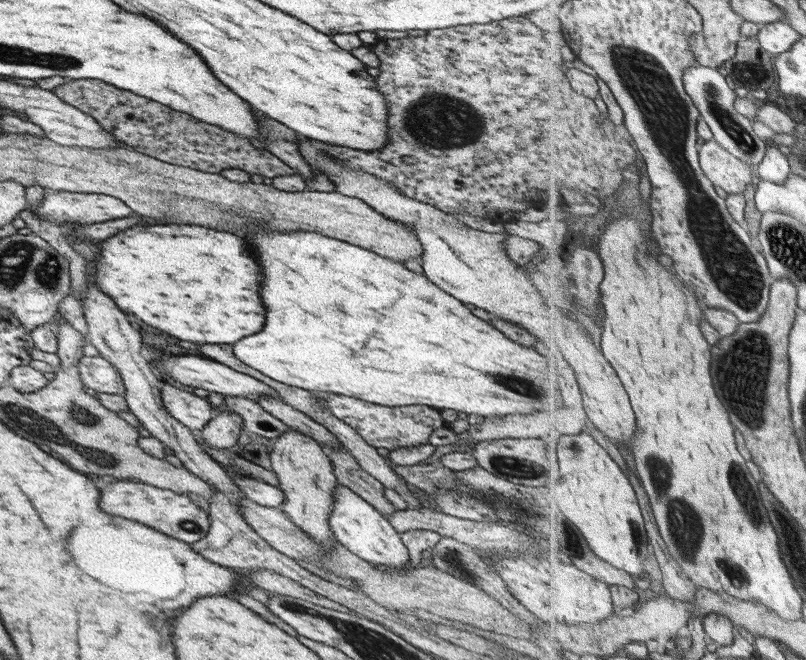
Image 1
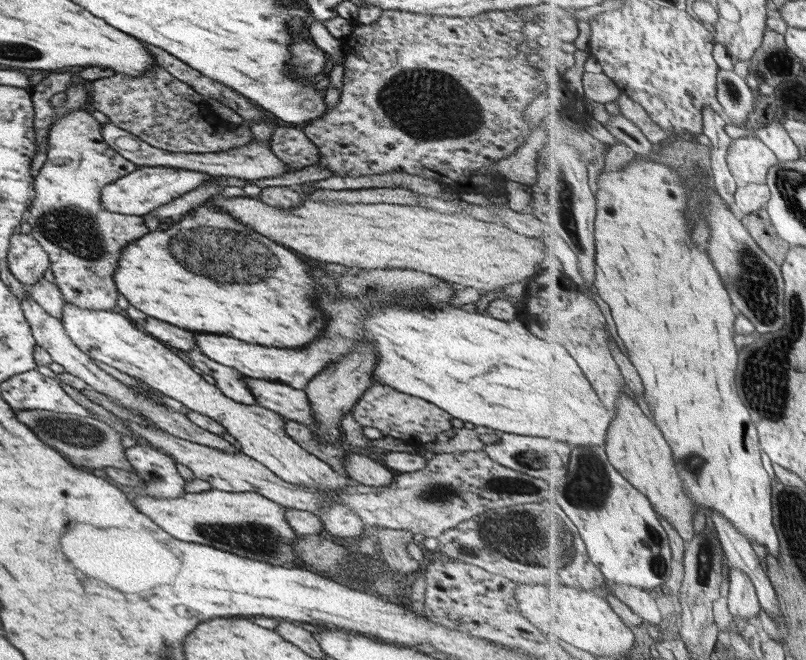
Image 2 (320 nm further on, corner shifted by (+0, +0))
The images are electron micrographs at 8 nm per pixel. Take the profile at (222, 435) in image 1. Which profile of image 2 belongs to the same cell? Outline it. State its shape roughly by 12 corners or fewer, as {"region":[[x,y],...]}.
{"region":[[196,348],[189,362],[232,401],[255,405],[246,376]]}

